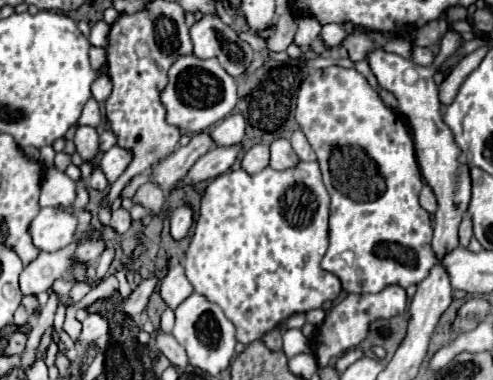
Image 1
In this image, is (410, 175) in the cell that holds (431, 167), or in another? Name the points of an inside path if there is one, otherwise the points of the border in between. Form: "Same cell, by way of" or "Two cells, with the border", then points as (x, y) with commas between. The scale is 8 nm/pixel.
Two cells, with the border (397, 111), (405, 118), (405, 122), (409, 124), (416, 148), (418, 165), (422, 172), (423, 180), (426, 183)

